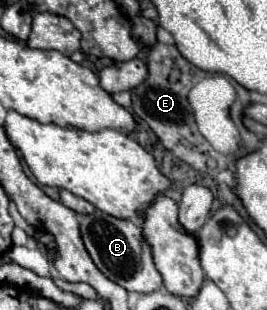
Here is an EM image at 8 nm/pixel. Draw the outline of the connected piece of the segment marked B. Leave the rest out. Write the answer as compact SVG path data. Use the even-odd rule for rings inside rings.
M84 215L80 217L80 233L82 241L86 245L88 255L92 257L94 265L114 283L122 285L128 293L152 293L162 285L162 277L156 271L154 263L148 259L142 259L142 253L148 251L148 245L142 237L142 229L128 221L128 219L116 219L110 215Z

